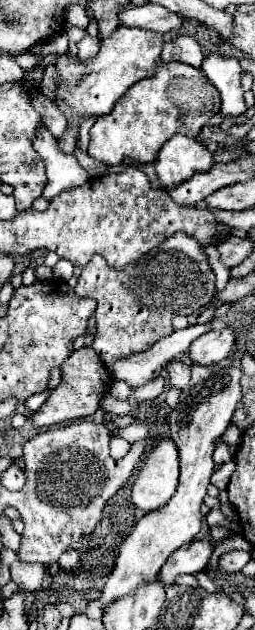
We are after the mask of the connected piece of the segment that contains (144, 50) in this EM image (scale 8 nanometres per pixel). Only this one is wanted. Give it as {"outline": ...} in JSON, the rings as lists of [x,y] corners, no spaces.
{"outline":[[[119,25],[111,37],[101,41],[101,51],[95,57],[87,59],[85,63],[81,63],[79,57],[69,57],[67,53],[63,53],[55,59],[55,69],[57,69],[55,99],[65,101],[75,115],[75,119],[71,123],[67,123],[67,129],[65,129],[63,137],[59,139],[61,153],[75,151],[79,127],[87,117],[99,119],[103,115],[109,115],[113,111],[117,99],[133,83],[153,77],[161,47],[163,47],[163,35],[155,35],[153,31],[145,31],[145,29],[129,29],[125,25]]]}

